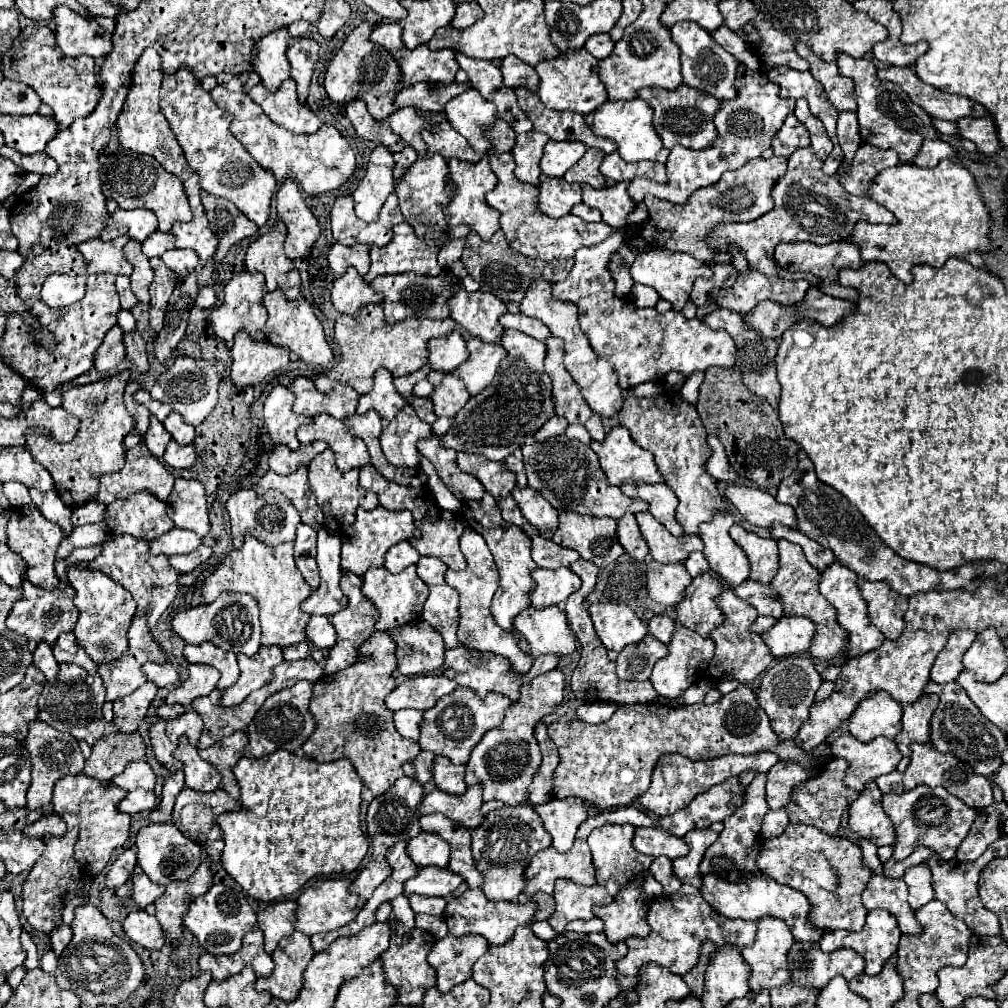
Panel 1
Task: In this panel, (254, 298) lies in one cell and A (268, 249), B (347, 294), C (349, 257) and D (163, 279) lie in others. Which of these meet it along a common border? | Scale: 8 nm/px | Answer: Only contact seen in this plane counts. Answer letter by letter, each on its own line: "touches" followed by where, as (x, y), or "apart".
A: touches (258, 273)
B: apart
C: apart
D: apart

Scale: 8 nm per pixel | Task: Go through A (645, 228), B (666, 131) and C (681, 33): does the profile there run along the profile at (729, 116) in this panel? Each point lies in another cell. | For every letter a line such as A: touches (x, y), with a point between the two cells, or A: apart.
A: touches (698, 188)
B: touches (713, 139)
C: touches (733, 85)

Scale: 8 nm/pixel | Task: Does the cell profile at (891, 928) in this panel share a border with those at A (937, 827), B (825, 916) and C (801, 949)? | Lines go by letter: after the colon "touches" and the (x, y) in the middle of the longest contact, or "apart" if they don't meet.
A: apart
B: touches (848, 930)
C: touches (844, 948)

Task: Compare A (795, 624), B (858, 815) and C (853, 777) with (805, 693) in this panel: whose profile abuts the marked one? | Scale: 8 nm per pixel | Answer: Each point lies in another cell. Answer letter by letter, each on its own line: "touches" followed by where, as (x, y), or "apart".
A: touches (790, 655)
B: apart
C: apart

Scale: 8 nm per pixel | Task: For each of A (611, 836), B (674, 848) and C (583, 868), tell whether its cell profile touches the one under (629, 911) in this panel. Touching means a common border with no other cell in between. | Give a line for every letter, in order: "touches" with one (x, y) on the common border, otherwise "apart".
A: touches (626, 882)
B: apart
C: apart

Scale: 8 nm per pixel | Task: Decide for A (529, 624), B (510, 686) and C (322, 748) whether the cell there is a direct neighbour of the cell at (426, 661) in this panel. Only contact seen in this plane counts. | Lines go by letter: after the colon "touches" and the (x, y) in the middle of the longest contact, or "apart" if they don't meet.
A: apart
B: touches (443, 657)
C: touches (395, 649)

